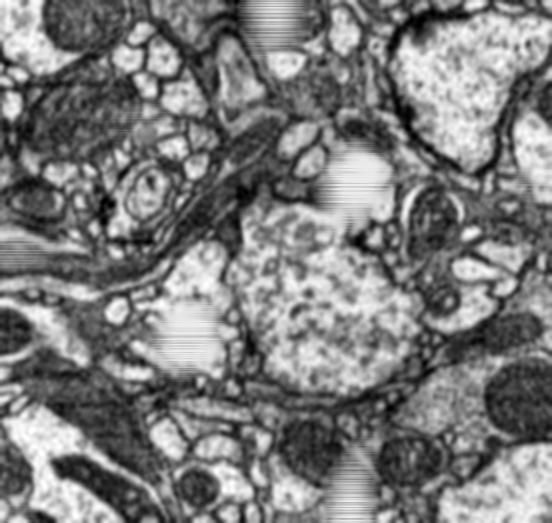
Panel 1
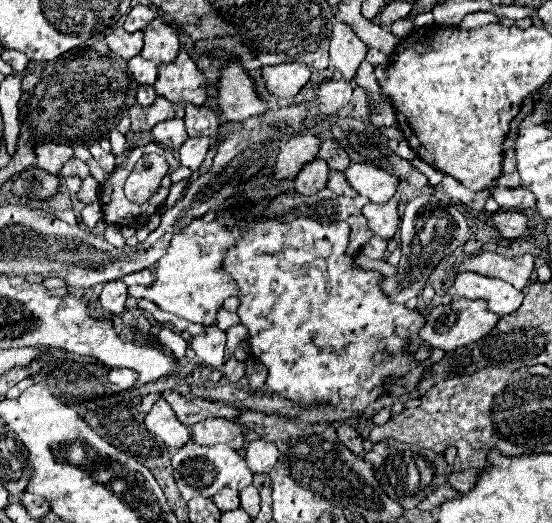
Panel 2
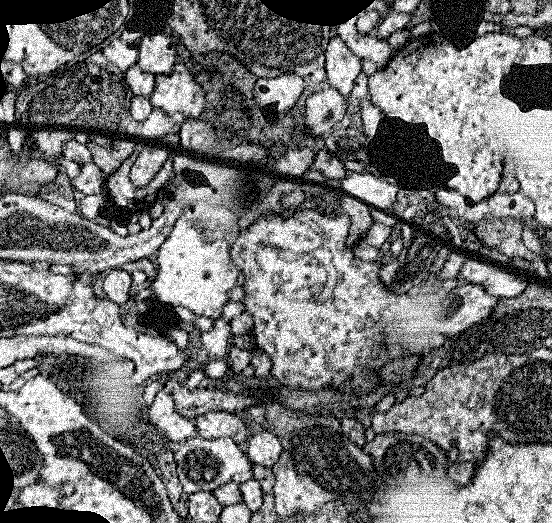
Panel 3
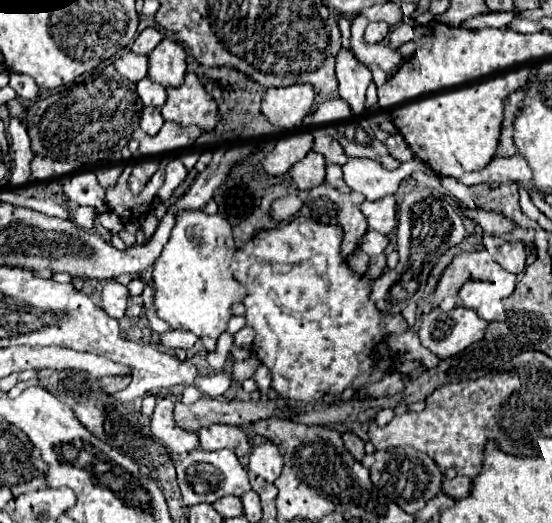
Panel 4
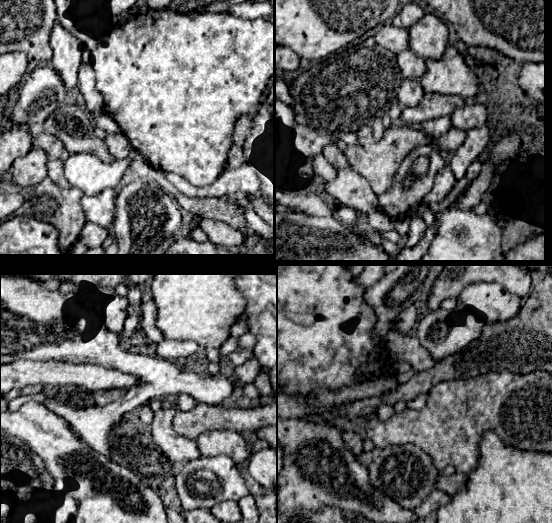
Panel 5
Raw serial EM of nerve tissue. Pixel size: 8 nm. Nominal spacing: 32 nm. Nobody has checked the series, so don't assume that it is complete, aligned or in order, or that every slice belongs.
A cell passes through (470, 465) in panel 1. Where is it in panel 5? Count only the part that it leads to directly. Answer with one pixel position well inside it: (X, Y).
(449, 484)

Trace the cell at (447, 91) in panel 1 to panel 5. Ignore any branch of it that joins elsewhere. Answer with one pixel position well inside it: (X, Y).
(175, 83)

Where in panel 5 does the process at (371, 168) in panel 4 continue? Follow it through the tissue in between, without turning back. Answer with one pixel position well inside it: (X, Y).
(83, 171)

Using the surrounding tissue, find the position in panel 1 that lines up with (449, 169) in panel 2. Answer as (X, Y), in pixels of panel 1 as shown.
(446, 155)

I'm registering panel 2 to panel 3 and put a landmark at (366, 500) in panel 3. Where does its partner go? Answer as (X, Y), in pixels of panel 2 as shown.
(364, 507)

